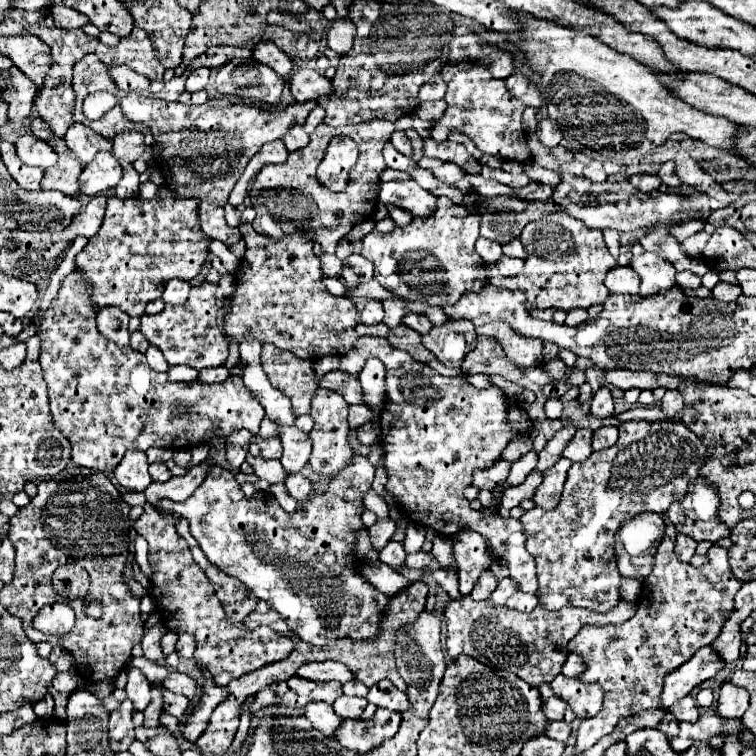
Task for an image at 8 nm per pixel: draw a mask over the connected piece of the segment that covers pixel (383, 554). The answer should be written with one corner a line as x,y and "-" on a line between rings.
388,542
382,550
380,550
380,560
392,568
402,568
404,566
404,558
406,558
406,552
402,548
400,542

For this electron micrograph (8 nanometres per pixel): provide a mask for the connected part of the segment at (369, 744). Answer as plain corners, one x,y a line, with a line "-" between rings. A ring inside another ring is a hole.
378,708
374,714
376,720
344,720
342,728
336,734
336,740
348,748
358,750
364,754
366,750
372,750
374,746
380,746
386,738
392,738
400,728
400,712

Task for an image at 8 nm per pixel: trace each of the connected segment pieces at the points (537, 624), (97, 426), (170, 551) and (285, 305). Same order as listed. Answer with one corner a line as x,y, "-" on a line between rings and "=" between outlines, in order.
470,596
462,600
452,600
444,612
446,618
446,652
452,660
460,654
476,658
482,664
498,666
518,674
522,680
538,686
544,682
552,682
554,676
560,674
562,664
568,656
568,642
580,632
584,626
606,626
606,624
622,624
630,620
638,610
638,602
620,600
614,610
594,612
584,608
572,608
548,612
542,606
536,606
532,612
524,614
518,610
510,610
506,606
496,606
492,600
474,602
=
74,270
72,274
68,274
64,280
62,280
62,286
58,290
58,296
52,300
52,304
44,310
44,312
38,312
36,308
36,316
32,316
32,322
36,326
36,336
40,338
40,364
42,364
42,370
44,370
44,380
48,384
48,396
50,396
50,410
52,410
52,416
54,416
54,424
62,430
62,434
66,434
66,438
70,440
72,444
72,462
76,466
84,466
84,468
90,468
94,472
102,472
102,474
110,474
118,462
122,460
124,452
126,450
142,450
146,452
148,448
152,446
158,446
158,448
172,448
172,450
178,450
178,448
194,448
194,446
200,446
200,444
208,444
216,438
226,438
230,436
232,432
236,430
242,430
246,428
250,434
258,434
260,430
260,424
264,420
264,414
262,414
262,406
258,406
258,402
254,402
254,398
250,398
250,394
246,394
244,386
242,386
242,380
238,376
230,376
226,382
222,384
200,384
200,382
194,382
194,384
174,384
174,382
168,382
168,376
166,374
160,374
160,372
154,372
148,362
146,362
146,356
132,350
130,346
118,346
116,342
104,338
100,332
98,332
98,326
96,326
96,314
98,314
98,308
96,304
92,302
90,298
90,284
84,280
82,276
82,270
=
150,502
144,504
144,514
134,522
136,532
148,542
148,560
154,572
152,594
162,624
176,634
188,632
196,638
198,646
194,652
194,660
198,662
198,666
210,670
218,686
226,686
234,678
288,658
294,650
294,644
288,636
274,632
268,626
246,630
228,622
222,604
218,602
214,588
210,586
210,580
206,578
204,570
194,562
186,540
178,536
174,524
176,518
172,514
150,506
=
242,224
242,238
248,246
236,272
236,292
224,332
238,342
254,338
262,344
270,342
280,350
290,350
302,360
318,360
322,356
342,356
358,342
356,324
360,322
356,304
350,298
332,296
322,284
322,268
312,252
310,236
268,238

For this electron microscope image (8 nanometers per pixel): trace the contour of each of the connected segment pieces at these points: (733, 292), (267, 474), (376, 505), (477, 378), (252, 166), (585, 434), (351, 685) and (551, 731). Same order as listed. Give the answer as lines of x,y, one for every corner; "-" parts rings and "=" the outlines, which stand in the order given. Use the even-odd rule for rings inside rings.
720,282
720,284
712,290
712,294
714,294
714,298
718,298
718,300
722,300
722,302
732,302
732,300
736,300
736,298
742,294
742,290
740,290
740,286
736,286
736,284
=
248,454
246,462
252,466
252,470
258,478
268,480
270,484
284,482
284,478
286,478
286,470
282,470
282,464
278,460
262,460
262,458
254,458
252,454
=
370,490
370,492
366,492
366,498
364,498
364,506
366,506
366,510
372,510
376,516
378,516
378,520
382,520
382,518
388,518
388,506
386,506
388,502
380,496
380,494
376,494
374,490
=
475,374
465,377
466,381
475,386
478,389
486,389
494,387
494,385
489,381
489,375
487,374
=
274,140
274,142
268,142
266,146
262,146
262,150
248,162
242,178
238,180
236,184
236,190
232,194
246,194
244,190
250,188
250,180
266,166
266,164
280,164
280,162
286,162
288,158
288,150
284,146
282,140
=
578,428
576,436
570,440
570,444
566,446
566,450
562,452
564,458
572,460
572,462
582,462
592,454
592,430
586,428
=
354,680
354,682
348,682
346,686
344,686
344,694
348,694
348,696
366,696
368,694
368,688
362,684
362,682
358,682
358,680
=
550,722
548,730
546,730
546,734
548,734
550,738
554,738
554,740
558,740
558,742
564,742
564,744
568,742
570,732
572,732
572,726
566,724
566,722

